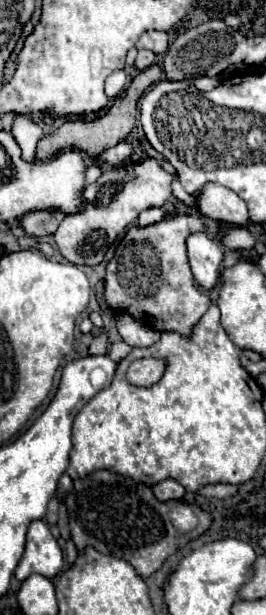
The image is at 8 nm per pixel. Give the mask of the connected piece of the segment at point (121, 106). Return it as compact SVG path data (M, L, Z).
M152 65L152 67L144 69L144 71L140 71L140 73L132 79L130 87L128 87L120 97L114 99L114 103L112 103L112 107L108 109L106 115L102 115L102 117L94 119L94 121L84 121L84 119L66 121L66 123L62 123L62 127L60 127L56 133L52 133L52 135L48 135L48 137L42 137L42 139L38 141L38 147L36 147L36 159L38 159L38 161L50 159L52 155L56 155L56 153L62 151L62 149L80 149L80 151L84 151L90 159L96 159L96 157L98 157L102 151L106 151L108 147L114 147L116 143L124 141L124 139L130 135L130 131L132 131L134 123L136 123L136 103L138 103L140 95L142 95L150 85L158 83L160 79L162 79L162 69L160 69L158 65Z

